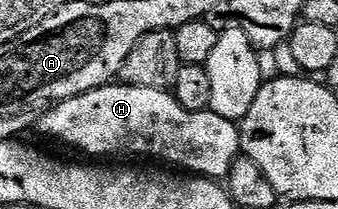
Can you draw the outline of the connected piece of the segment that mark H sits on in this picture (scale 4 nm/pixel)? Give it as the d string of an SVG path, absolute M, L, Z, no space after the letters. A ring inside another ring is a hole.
M113 82L59 101L45 112L48 113L38 120L41 134L85 152L88 158L141 156L144 160L161 160L164 163L161 165L220 182L230 174L230 166L234 166L242 152L240 130L233 121L210 110L186 110L171 91Z

